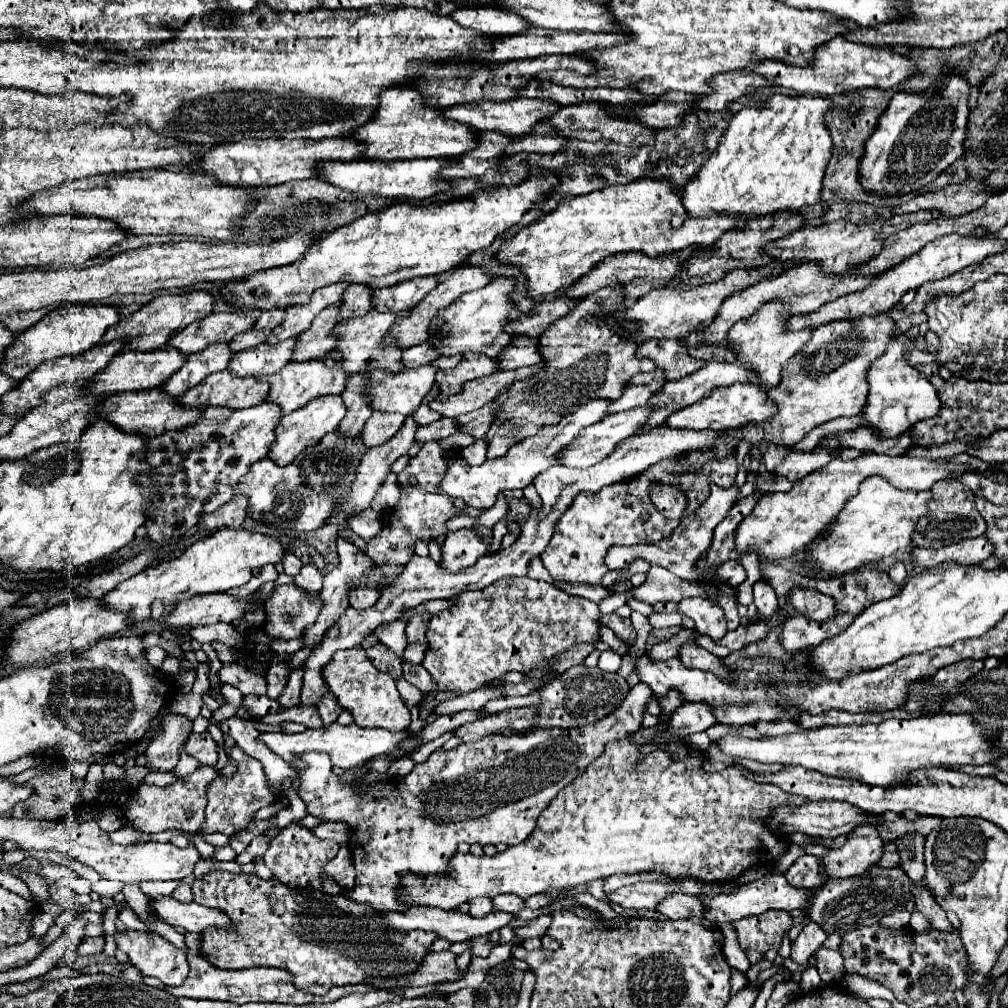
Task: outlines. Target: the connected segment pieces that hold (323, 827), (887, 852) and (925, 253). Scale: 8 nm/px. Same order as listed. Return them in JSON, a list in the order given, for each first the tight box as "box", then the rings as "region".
[{"box":[311,823,351,845],"region":[[[319,823],[311,831],[313,831],[315,837],[319,837],[319,839],[333,839],[339,845],[343,845],[343,843],[347,843],[347,839],[351,839],[351,831],[343,823]]]},{"box":[877,843,899,867],"region":[[[885,843],[883,845],[883,855],[877,861],[879,867],[897,867],[899,863],[899,855],[895,853],[895,843]]]},{"box":[787,233,1007,331],"region":[[[951,233],[951,235],[939,237],[931,243],[927,243],[921,251],[917,251],[911,257],[907,257],[905,261],[901,261],[899,265],[887,269],[879,279],[875,279],[865,289],[861,289],[857,293],[837,297],[837,299],[821,305],[815,313],[809,313],[807,317],[791,317],[791,321],[787,321],[787,329],[789,331],[801,331],[801,329],[811,329],[811,327],[815,329],[815,327],[831,323],[831,321],[853,321],[853,319],[859,319],[863,315],[887,313],[893,305],[897,305],[901,301],[901,297],[907,291],[911,291],[911,289],[915,291],[927,281],[943,279],[943,277],[949,277],[949,275],[969,267],[969,265],[977,265],[985,257],[1005,251],[1005,247],[1007,247],[1007,241],[995,241],[995,237],[983,237],[983,235],[959,237],[957,233]]]}]

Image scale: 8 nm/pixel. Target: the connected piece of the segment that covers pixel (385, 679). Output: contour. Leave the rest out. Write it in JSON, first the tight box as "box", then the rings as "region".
{"box":[323,647,411,731],"region":[[[361,647],[335,653],[333,661],[327,665],[327,669],[323,669],[323,677],[327,681],[329,691],[337,699],[341,699],[341,705],[345,709],[353,713],[355,723],[359,727],[379,727],[387,731],[407,731],[409,729],[409,723],[411,723],[409,709],[399,697],[393,677],[389,673],[381,673],[379,669],[375,669]]]}

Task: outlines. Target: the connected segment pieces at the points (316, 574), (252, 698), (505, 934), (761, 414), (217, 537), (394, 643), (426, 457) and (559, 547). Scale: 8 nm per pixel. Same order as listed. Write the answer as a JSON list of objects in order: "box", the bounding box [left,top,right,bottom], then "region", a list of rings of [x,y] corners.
[{"box":[295,565,325,595],"region":[[[303,565],[301,573],[295,577],[295,585],[297,585],[301,591],[305,591],[307,595],[313,595],[313,593],[317,593],[317,591],[321,589],[323,577],[325,577],[323,571],[319,571],[317,567],[313,567],[313,565]]]},{"box":[243,695,279,717],"region":[[[245,695],[243,701],[253,715],[265,717],[269,713],[279,713],[279,703],[275,699],[269,699],[267,695]]]},{"box":[499,919,527,943],"region":[[[517,919],[517,921],[511,921],[507,927],[503,927],[499,933],[501,933],[501,937],[499,937],[499,943],[509,943],[511,939],[513,939],[513,935],[515,935],[515,929],[517,927],[523,927],[527,924],[527,921],[523,921],[521,919]]]},{"box":[663,383,775,431],"region":[[[735,383],[729,387],[719,387],[713,389],[709,397],[699,399],[697,403],[689,405],[687,409],[675,411],[671,417],[667,417],[667,421],[663,423],[669,429],[711,429],[711,431],[723,431],[723,429],[733,429],[739,425],[747,425],[747,423],[759,423],[765,421],[767,417],[771,417],[771,413],[775,413],[775,405],[771,405],[771,401],[767,401],[765,391],[759,389],[757,385],[743,385],[743,383]]]},{"box":[101,529,285,629],"region":[[[219,529],[207,539],[201,539],[191,547],[187,547],[177,559],[163,561],[155,567],[147,567],[145,571],[119,583],[115,589],[111,589],[101,597],[101,605],[107,611],[111,609],[115,613],[127,615],[125,627],[131,629],[137,623],[147,621],[151,617],[151,605],[157,599],[163,605],[177,605],[195,595],[241,587],[253,577],[255,569],[267,563],[279,565],[283,555],[285,555],[285,549],[281,547],[281,543],[269,535],[251,533],[245,529]]]},{"box":[375,619,407,661],"region":[[[399,619],[391,625],[383,625],[375,631],[375,637],[387,645],[401,661],[403,661],[403,651],[407,647],[407,639],[405,639],[405,627],[407,627],[407,619]]]},{"box":[399,441,447,489],"region":[[[429,441],[399,475],[399,483],[409,485],[409,481],[417,481],[421,489],[435,489],[435,485],[439,485],[441,481],[441,471],[447,469],[445,457],[447,451],[439,447],[439,441]]]},{"box":[541,467,675,585],"region":[[[651,467],[633,481],[615,483],[597,493],[579,493],[579,497],[575,497],[571,509],[555,527],[549,547],[541,553],[541,561],[553,579],[599,585],[601,577],[607,573],[605,555],[611,545],[657,543],[663,533],[669,535],[675,529],[675,521],[661,517],[657,507],[651,503],[651,477],[665,477],[665,473],[661,467]]]}]

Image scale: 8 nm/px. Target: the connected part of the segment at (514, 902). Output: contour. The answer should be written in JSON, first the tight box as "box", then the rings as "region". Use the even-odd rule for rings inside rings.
{"box":[493,895,525,913],"region":[[[499,895],[493,899],[493,907],[499,911],[517,913],[517,911],[525,909],[525,901],[521,897],[515,897],[515,895]]]}

